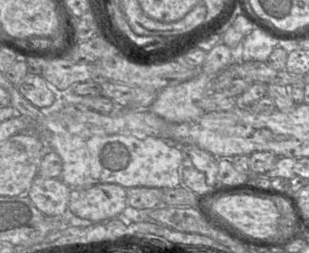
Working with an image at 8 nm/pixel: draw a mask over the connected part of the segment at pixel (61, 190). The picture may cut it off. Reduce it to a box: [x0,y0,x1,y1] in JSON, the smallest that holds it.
[27,176,71,216]

